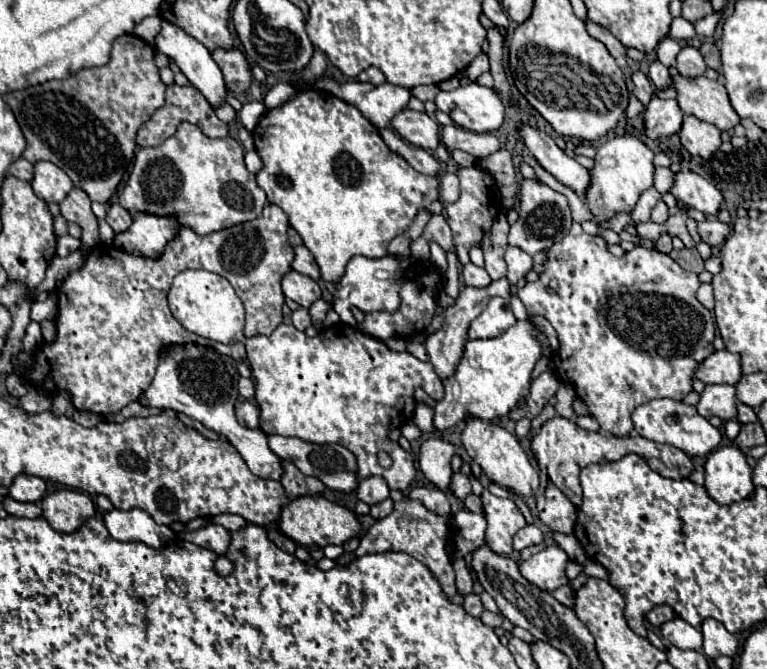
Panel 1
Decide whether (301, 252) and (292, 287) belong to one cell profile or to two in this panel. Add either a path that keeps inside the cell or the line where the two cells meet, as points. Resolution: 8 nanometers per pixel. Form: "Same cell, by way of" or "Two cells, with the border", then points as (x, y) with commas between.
Two cells, with the border (292, 270), (298, 271), (299, 273), (307, 275), (307, 277), (311, 277), (311, 279), (318, 281)

